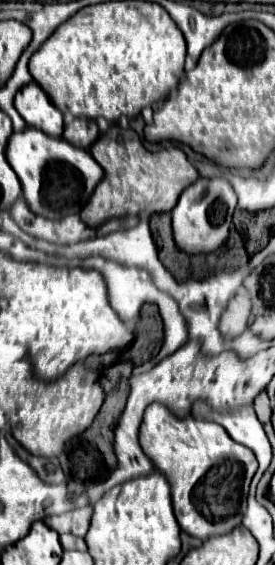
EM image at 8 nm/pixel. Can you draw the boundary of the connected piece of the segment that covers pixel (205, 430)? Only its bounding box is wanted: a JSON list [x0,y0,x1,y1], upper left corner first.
[140,403,258,539]

